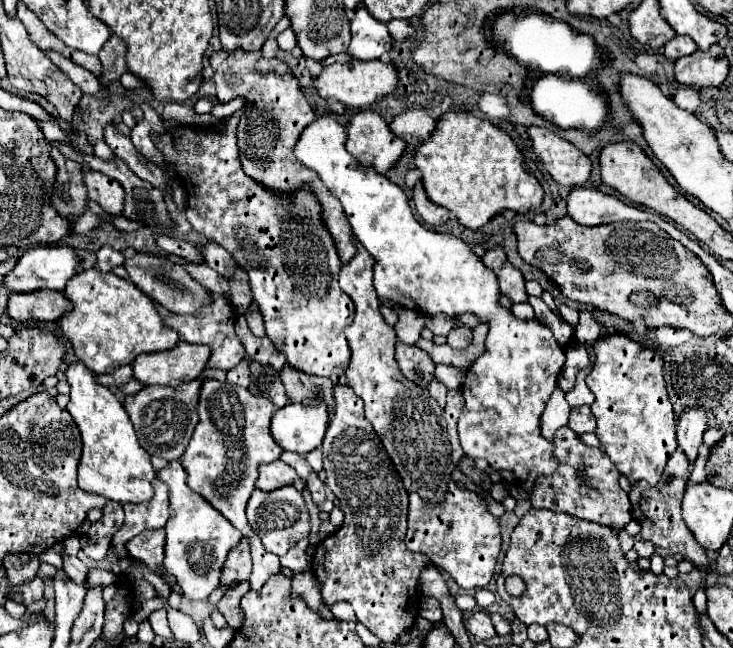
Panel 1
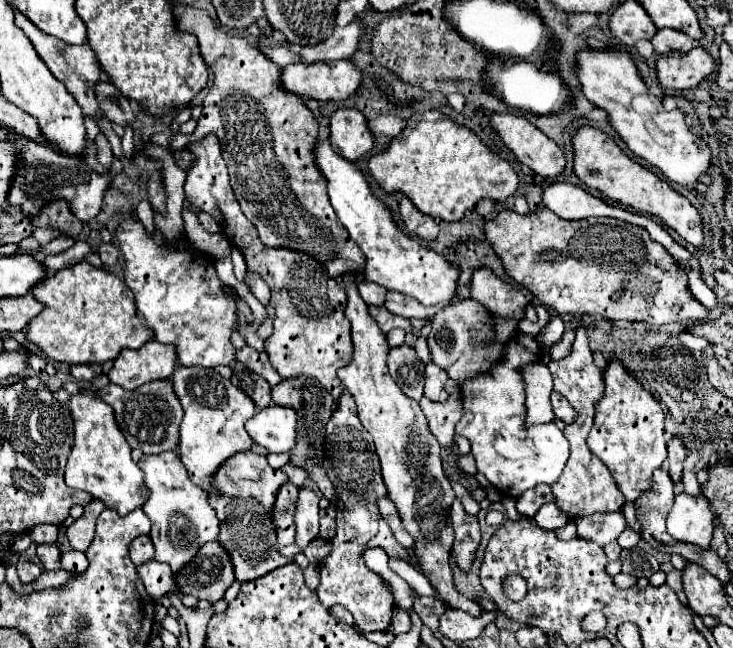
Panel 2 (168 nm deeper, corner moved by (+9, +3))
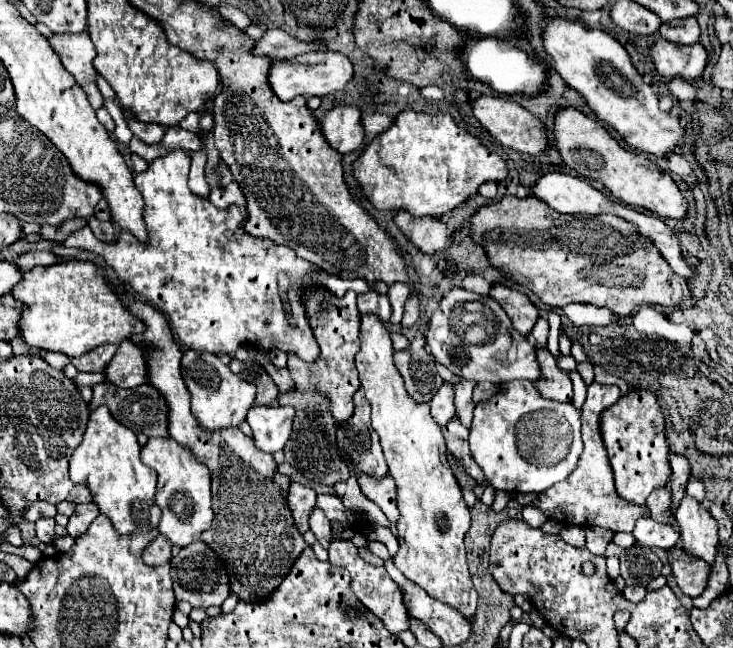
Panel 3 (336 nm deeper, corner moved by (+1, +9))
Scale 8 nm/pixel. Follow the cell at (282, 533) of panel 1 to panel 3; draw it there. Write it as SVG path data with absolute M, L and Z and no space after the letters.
M293 483L289 487L287 501L289 501L289 509L293 513L293 519L295 519L297 529L301 533L309 531L309 515L311 515L311 509L315 507L315 491L311 487Z

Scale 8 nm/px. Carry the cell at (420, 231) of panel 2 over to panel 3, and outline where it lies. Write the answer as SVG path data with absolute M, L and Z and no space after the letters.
M399 211L393 221L401 233L425 255L443 251L449 245L447 227L435 217L413 217L407 211Z

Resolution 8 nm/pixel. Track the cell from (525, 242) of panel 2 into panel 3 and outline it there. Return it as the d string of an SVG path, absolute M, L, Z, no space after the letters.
M505 195L501 201L483 205L473 213L469 219L469 235L485 249L487 259L495 269L509 275L515 283L529 287L543 303L551 307L591 303L625 317L643 303L675 307L689 299L689 285L685 279L671 271L667 261L657 253L647 237L639 235L631 223L615 215L561 215L531 195L525 199Z

